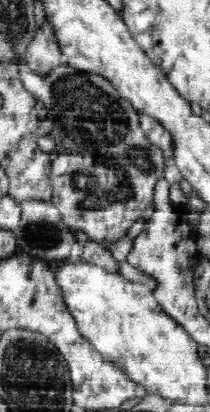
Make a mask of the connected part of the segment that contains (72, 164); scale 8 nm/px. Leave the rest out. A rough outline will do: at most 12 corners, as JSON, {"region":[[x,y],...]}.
{"region":[[104,77],[20,81],[61,147],[50,201],[109,249],[165,180],[164,150]]}

